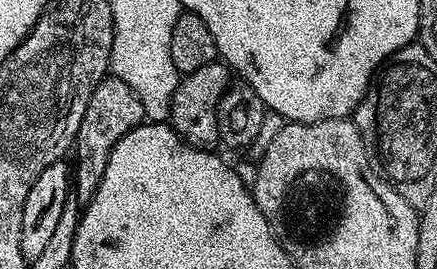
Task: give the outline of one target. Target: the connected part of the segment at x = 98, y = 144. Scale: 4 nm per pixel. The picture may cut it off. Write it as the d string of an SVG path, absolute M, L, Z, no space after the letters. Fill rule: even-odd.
M108 76L102 78L93 88L93 96L89 96L89 104L85 108L85 116L81 116L81 128L75 137L73 158L73 190L79 193L83 200L90 198L97 192L97 184L101 184L101 176L105 176L105 164L109 164L109 156L113 148L135 126L142 126L145 122L141 100L125 84L125 80Z

